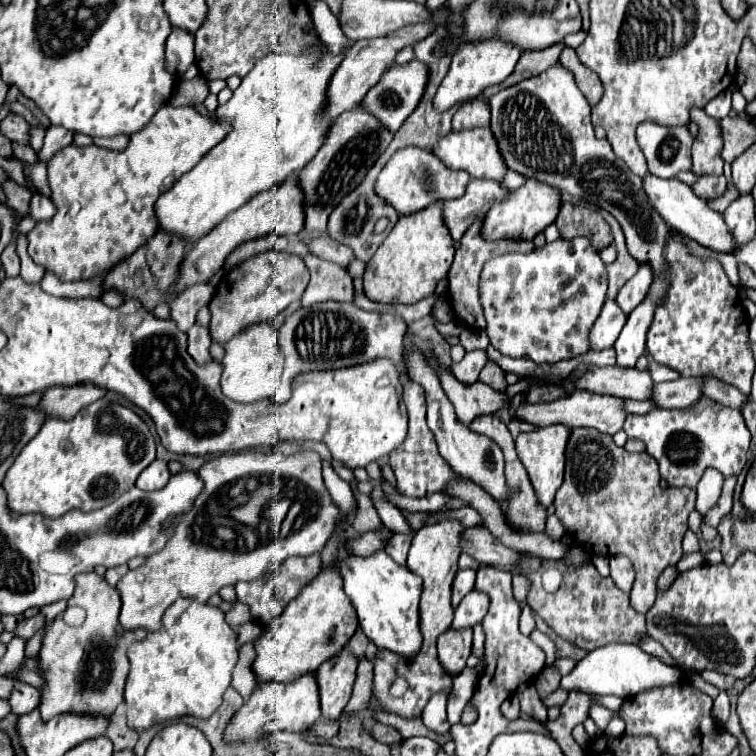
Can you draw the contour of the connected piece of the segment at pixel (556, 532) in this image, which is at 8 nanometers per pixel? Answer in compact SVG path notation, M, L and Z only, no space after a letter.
M548 516L548 520L546 520L546 530L544 530L552 540L560 540L564 534L566 534L566 530L564 530L564 526L560 524L560 520L556 518L556 516Z

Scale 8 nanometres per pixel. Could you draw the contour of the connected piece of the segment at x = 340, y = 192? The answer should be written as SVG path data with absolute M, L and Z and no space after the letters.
M356 106L354 110L342 112L328 128L324 136L324 144L318 150L318 154L298 172L298 184L304 194L304 230L308 232L326 232L328 226L328 216L332 214L334 206L370 170L370 166L378 160L378 156L386 150L386 146L392 140L392 132L386 130L374 116L370 116L362 106Z

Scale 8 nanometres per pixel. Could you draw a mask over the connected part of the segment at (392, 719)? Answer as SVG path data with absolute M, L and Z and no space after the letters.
M374 714L376 720L380 720L382 724L388 724L392 728L396 728L402 738L410 738L410 736L428 736L428 738L434 738L438 744L444 746L444 742L450 740L450 734L444 734L444 736L438 736L434 734L432 730L428 730L422 720L404 720L404 718L398 718L394 714Z

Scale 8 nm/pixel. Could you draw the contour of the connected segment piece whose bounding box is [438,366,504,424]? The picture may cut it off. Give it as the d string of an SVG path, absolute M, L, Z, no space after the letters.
M444 366L438 368L438 376L462 424L468 424L478 414L492 414L502 406L504 396L500 396L496 390L492 390L488 384L482 384L480 380L474 384L464 384L454 378L450 368Z

